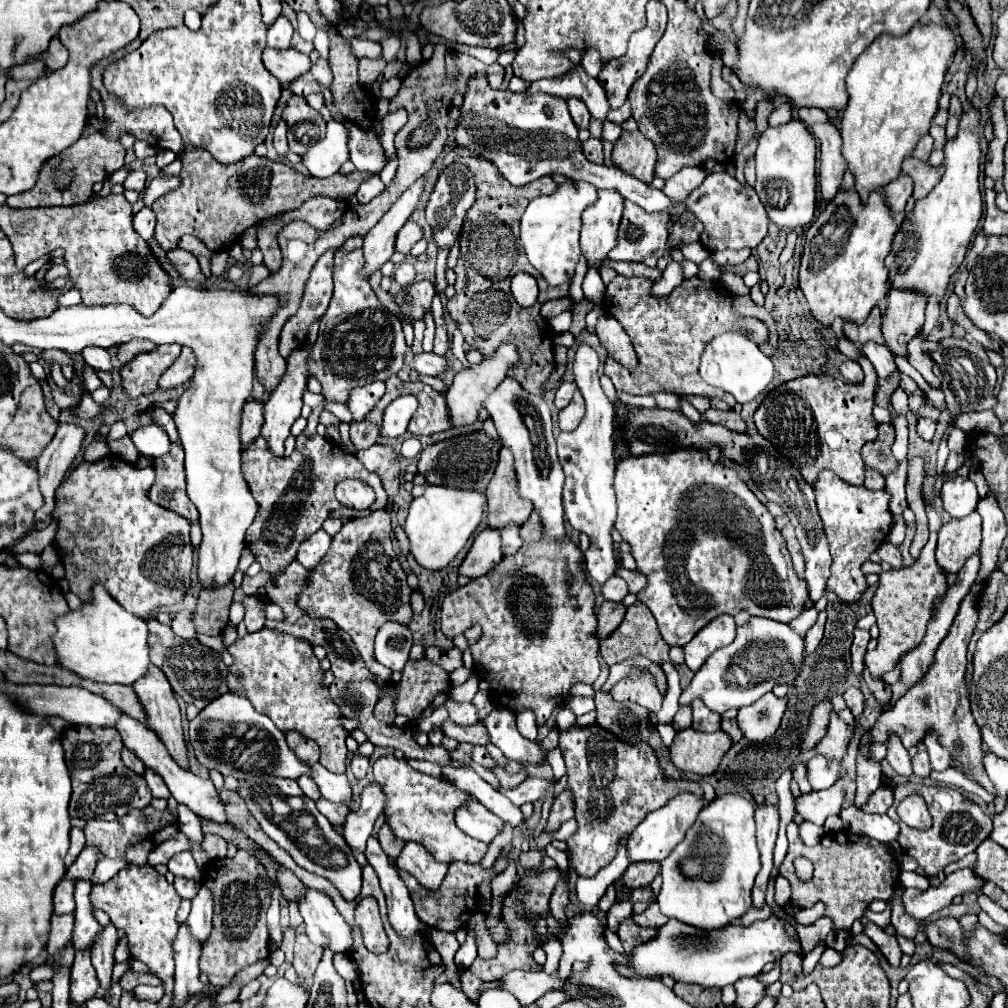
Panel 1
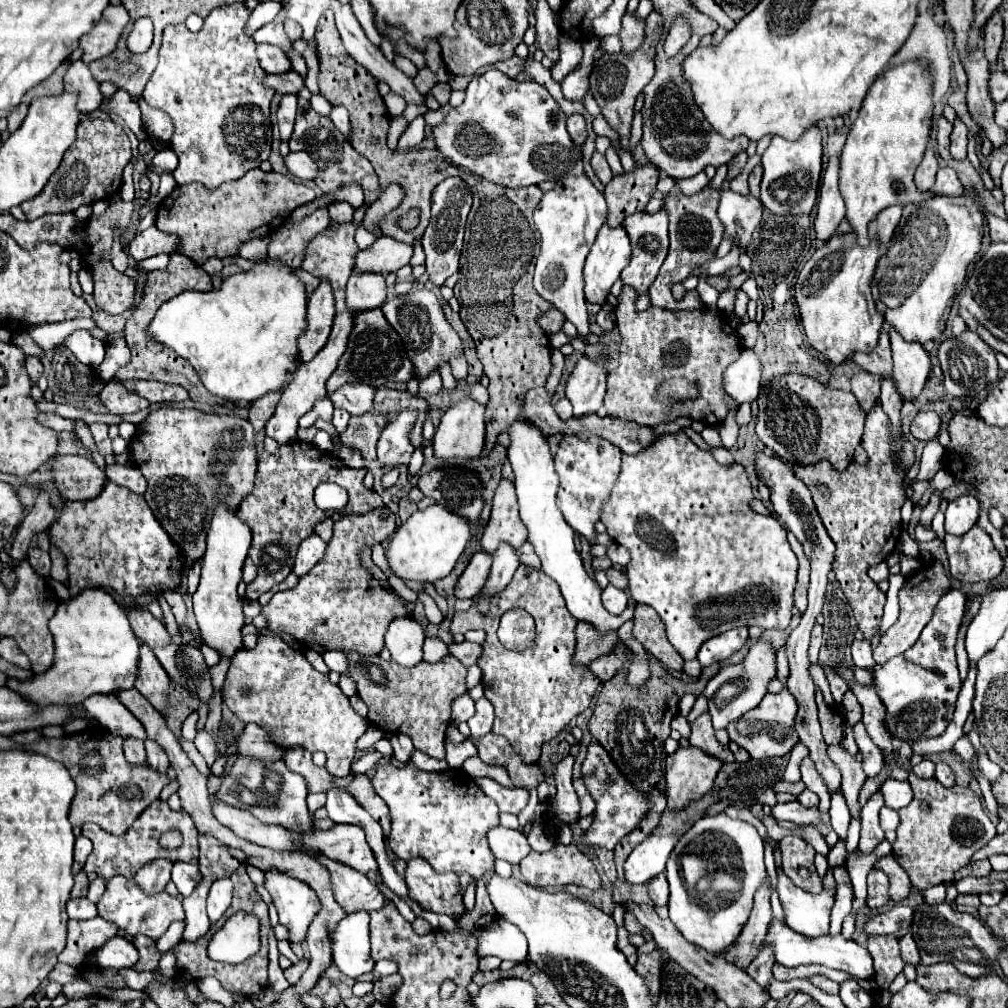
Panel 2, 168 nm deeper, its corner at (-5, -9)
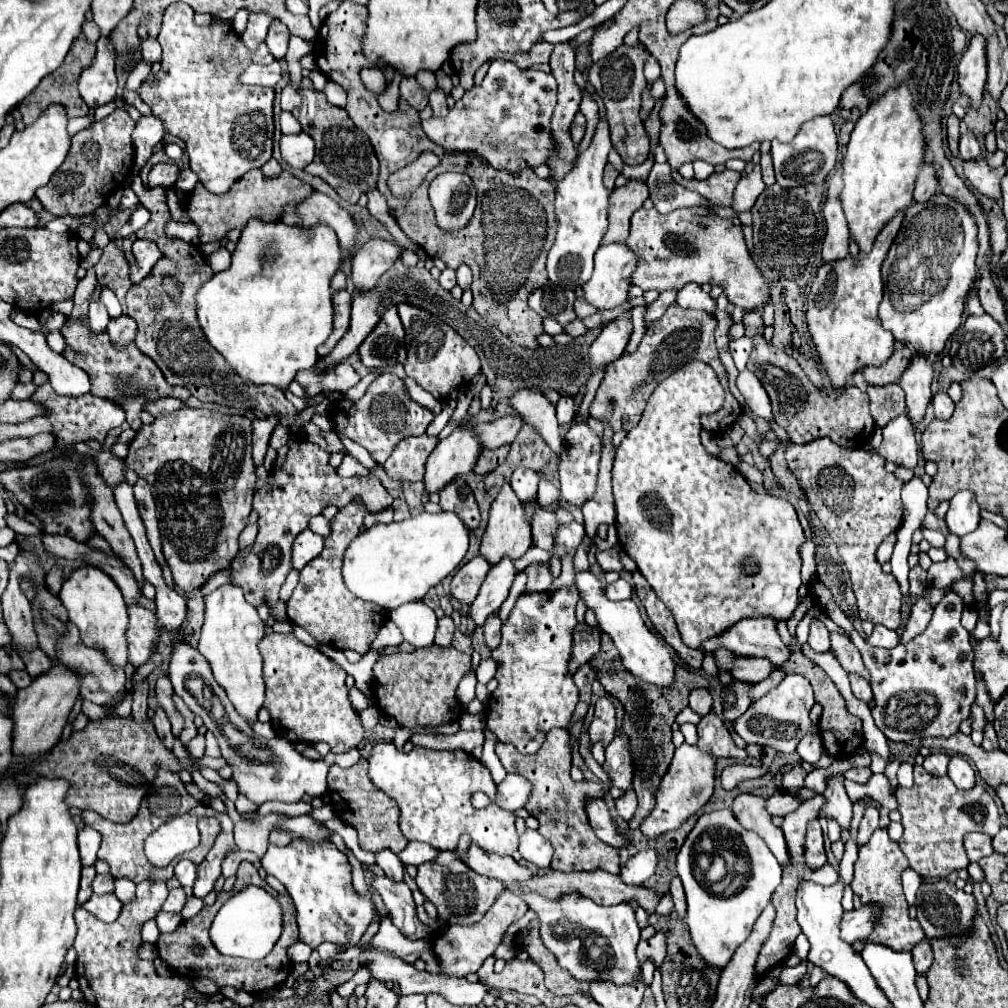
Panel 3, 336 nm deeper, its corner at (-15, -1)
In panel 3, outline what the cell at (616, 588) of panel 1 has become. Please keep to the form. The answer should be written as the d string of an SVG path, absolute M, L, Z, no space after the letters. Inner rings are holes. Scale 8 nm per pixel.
M619 578L613 584L607 584L607 598L611 600L627 600L633 596L633 586L629 582L625 582L623 578Z

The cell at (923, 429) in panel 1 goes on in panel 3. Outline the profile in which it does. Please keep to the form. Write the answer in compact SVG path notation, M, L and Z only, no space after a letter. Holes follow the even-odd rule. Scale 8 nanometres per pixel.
M937 392L937 394L933 396L933 402L931 402L931 404L933 404L933 410L935 410L935 418L937 418L937 420L947 420L947 418L951 418L955 404L953 404L953 400L951 400L947 394Z

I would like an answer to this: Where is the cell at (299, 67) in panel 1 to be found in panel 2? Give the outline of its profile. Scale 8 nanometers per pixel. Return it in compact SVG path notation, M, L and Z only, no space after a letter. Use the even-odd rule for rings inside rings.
M257 44L257 58L267 74L283 74L289 70L289 60L277 46Z

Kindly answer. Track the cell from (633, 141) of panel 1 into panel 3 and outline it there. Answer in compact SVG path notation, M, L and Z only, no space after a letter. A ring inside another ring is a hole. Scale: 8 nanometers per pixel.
M629 180L625 186L611 192L611 210L609 210L609 228L603 236L607 242L625 242L629 236L629 220L643 202L649 198L649 186L643 180Z

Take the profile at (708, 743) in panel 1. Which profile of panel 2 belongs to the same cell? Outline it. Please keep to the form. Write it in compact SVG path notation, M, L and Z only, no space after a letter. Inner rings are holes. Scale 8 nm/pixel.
M695 746L689 748L677 748L675 754L667 756L667 768L665 768L665 798L667 798L667 808L677 812L685 810L691 802L697 802L703 798L711 788L713 780L721 768L721 760L707 756L705 752L697 750Z

